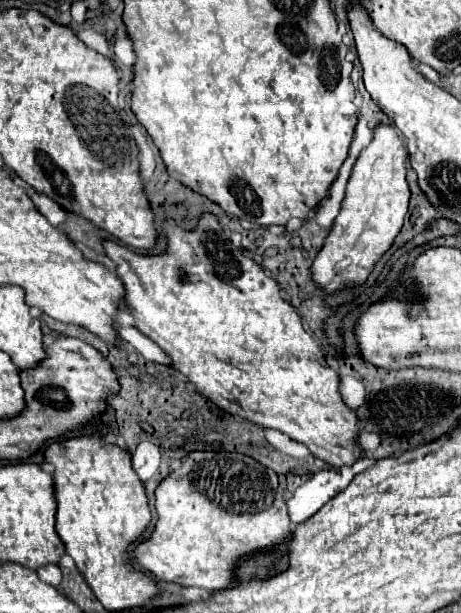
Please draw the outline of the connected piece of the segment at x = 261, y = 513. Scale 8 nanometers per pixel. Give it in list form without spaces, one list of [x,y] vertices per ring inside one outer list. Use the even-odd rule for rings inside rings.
[[[226,451],[188,453],[182,459],[180,469],[174,469],[156,487],[156,513],[158,519],[152,531],[132,551],[136,565],[158,581],[170,581],[182,587],[202,587],[208,591],[230,587],[234,581],[234,563],[238,559],[282,543],[292,531],[276,473],[248,455]]]

